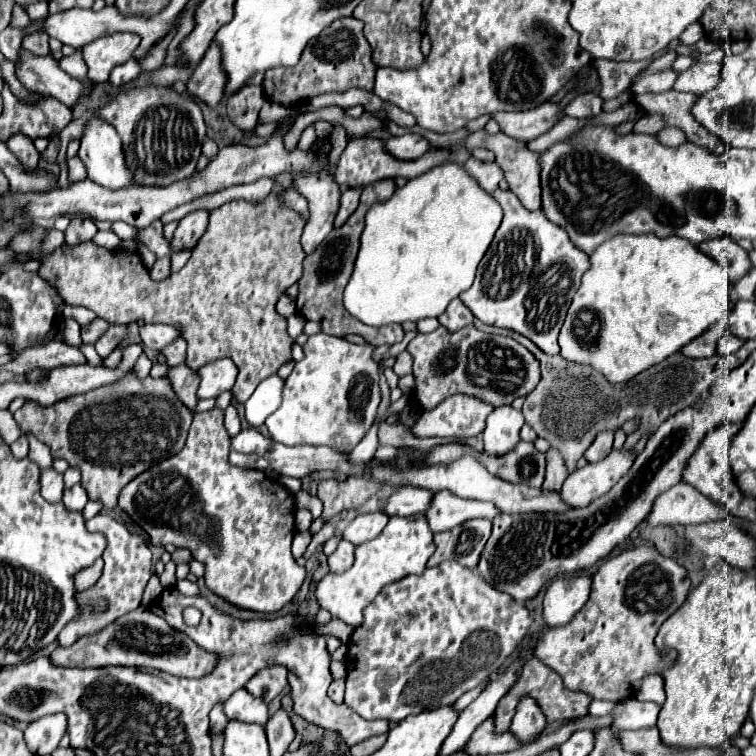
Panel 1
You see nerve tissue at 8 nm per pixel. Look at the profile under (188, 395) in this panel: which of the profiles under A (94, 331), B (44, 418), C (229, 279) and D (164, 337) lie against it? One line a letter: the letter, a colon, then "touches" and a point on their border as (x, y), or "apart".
A: apart
B: touches (176, 394)
C: touches (190, 367)
D: apart

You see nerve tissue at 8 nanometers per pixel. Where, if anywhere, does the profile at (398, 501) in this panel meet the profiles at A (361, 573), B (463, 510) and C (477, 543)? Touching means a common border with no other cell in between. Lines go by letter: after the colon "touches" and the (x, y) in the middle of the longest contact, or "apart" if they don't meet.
A: touches (406, 516)
B: touches (429, 503)
C: apart

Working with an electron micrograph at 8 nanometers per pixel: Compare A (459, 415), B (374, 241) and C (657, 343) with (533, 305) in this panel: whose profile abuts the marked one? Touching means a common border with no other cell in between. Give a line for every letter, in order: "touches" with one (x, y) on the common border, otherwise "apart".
A: apart
B: touches (488, 245)
C: touches (570, 305)

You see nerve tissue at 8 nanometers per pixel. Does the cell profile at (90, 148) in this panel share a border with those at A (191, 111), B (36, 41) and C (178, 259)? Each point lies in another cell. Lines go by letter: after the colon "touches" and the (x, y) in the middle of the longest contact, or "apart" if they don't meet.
A: touches (122, 148)
B: apart
C: apart

